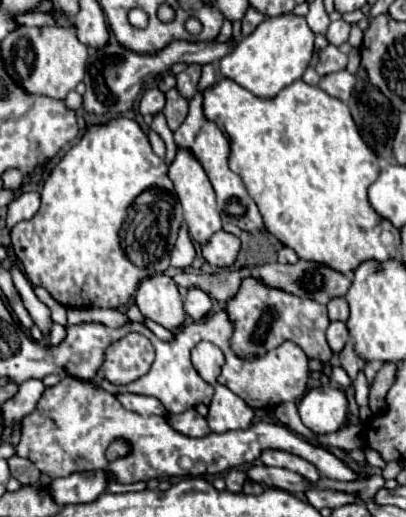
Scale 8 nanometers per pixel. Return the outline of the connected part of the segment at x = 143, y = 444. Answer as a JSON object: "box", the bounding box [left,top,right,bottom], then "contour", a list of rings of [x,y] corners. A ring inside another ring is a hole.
{"box":[16,377,358,483],"contour":[[[62,377],[58,385],[48,387],[42,395],[42,399],[38,401],[36,409],[32,415],[28,415],[24,419],[24,427],[22,427],[22,437],[20,443],[16,447],[18,457],[30,459],[42,473],[52,475],[54,477],[64,477],[64,475],[72,475],[76,471],[92,471],[92,469],[102,469],[108,471],[108,475],[112,475],[112,481],[118,483],[136,483],[136,481],[148,481],[148,479],[160,479],[160,477],[198,477],[198,475],[220,475],[228,469],[234,467],[242,467],[244,463],[252,463],[260,457],[260,451],[264,449],[282,449],[288,453],[294,453],[298,457],[304,457],[306,461],[310,461],[322,477],[330,477],[330,479],[338,479],[338,481],[354,481],[358,479],[358,475],[346,467],[342,461],[338,461],[332,453],[328,453],[322,447],[314,447],[306,441],[302,441],[296,433],[292,433],[288,427],[284,425],[276,425],[276,423],[252,423],[248,429],[236,429],[236,431],[226,431],[226,433],[210,433],[206,437],[194,439],[194,437],[186,437],[178,431],[174,431],[168,423],[166,417],[158,417],[158,415],[140,415],[134,411],[124,409],[118,399],[110,393],[106,393],[104,389],[100,389],[94,381],[78,381],[72,377]],[[116,437],[124,437],[132,443],[134,451],[128,457],[122,457],[118,461],[108,461],[104,451],[108,447],[108,443],[112,443]],[[188,459],[192,465],[190,467],[182,467],[180,461]]]}

